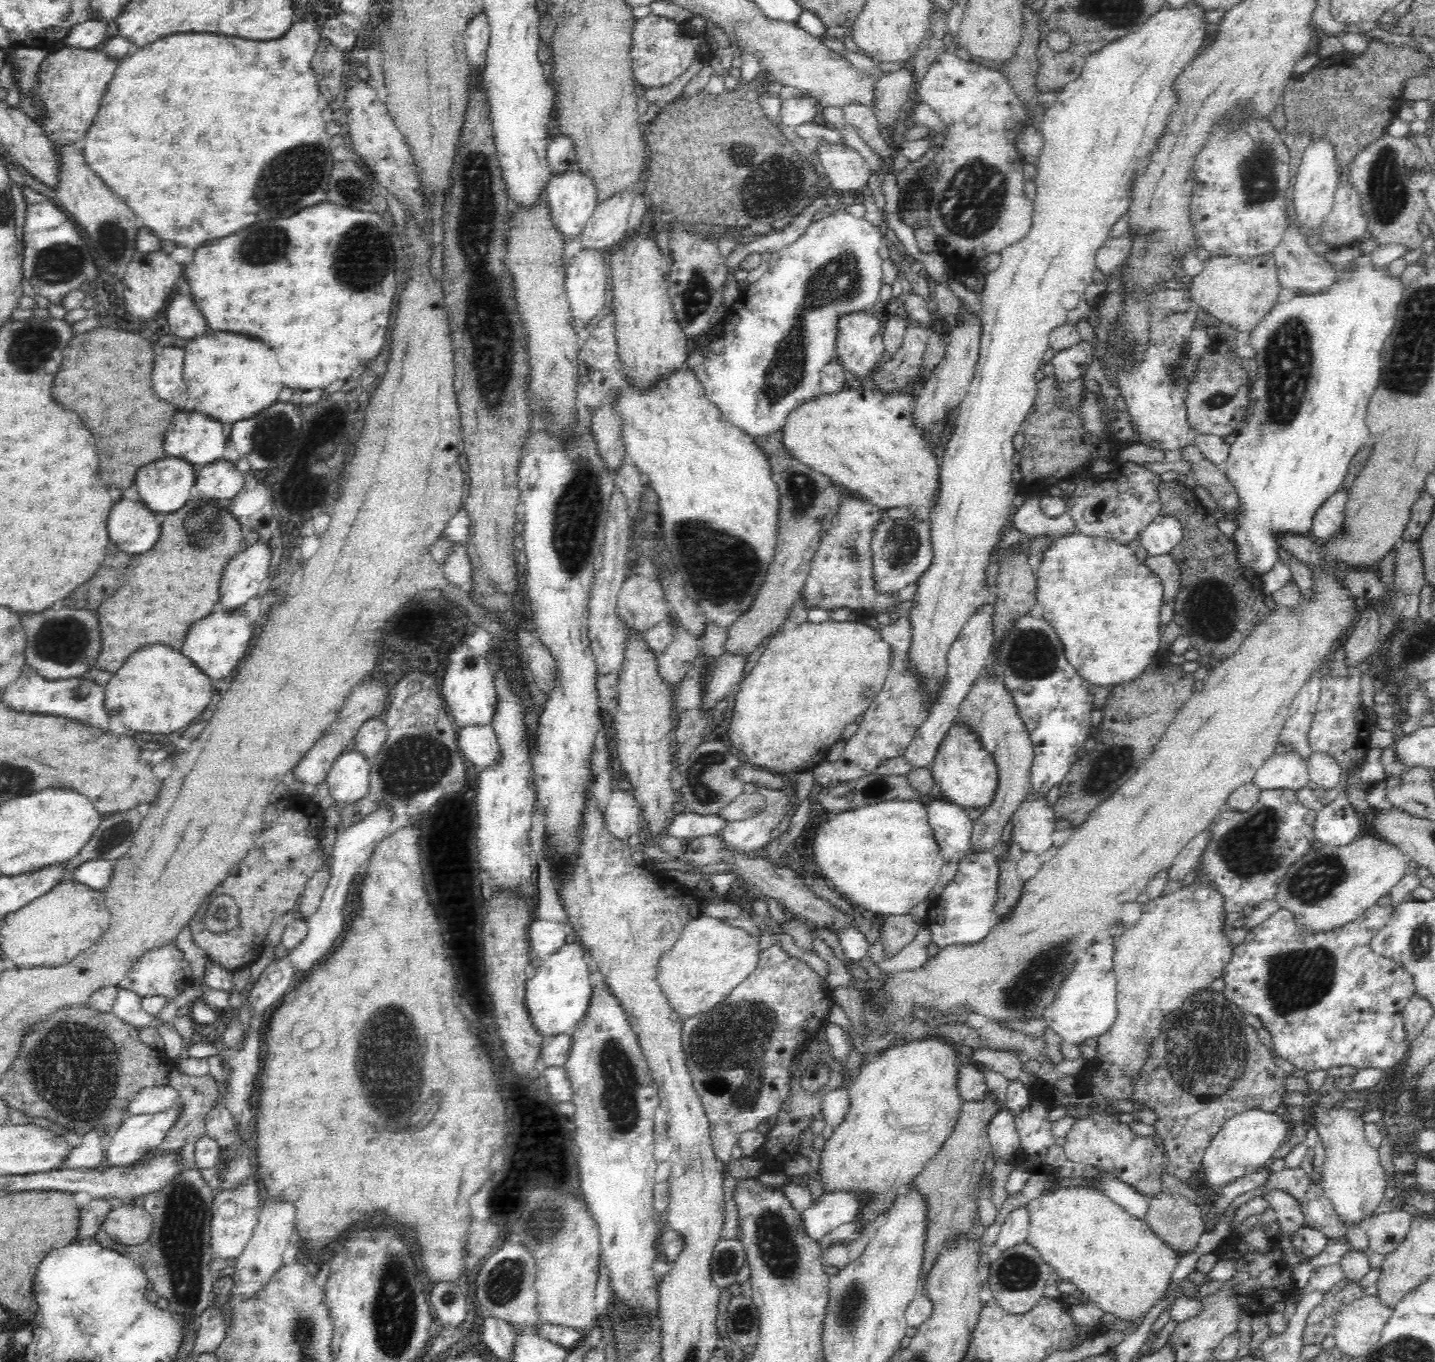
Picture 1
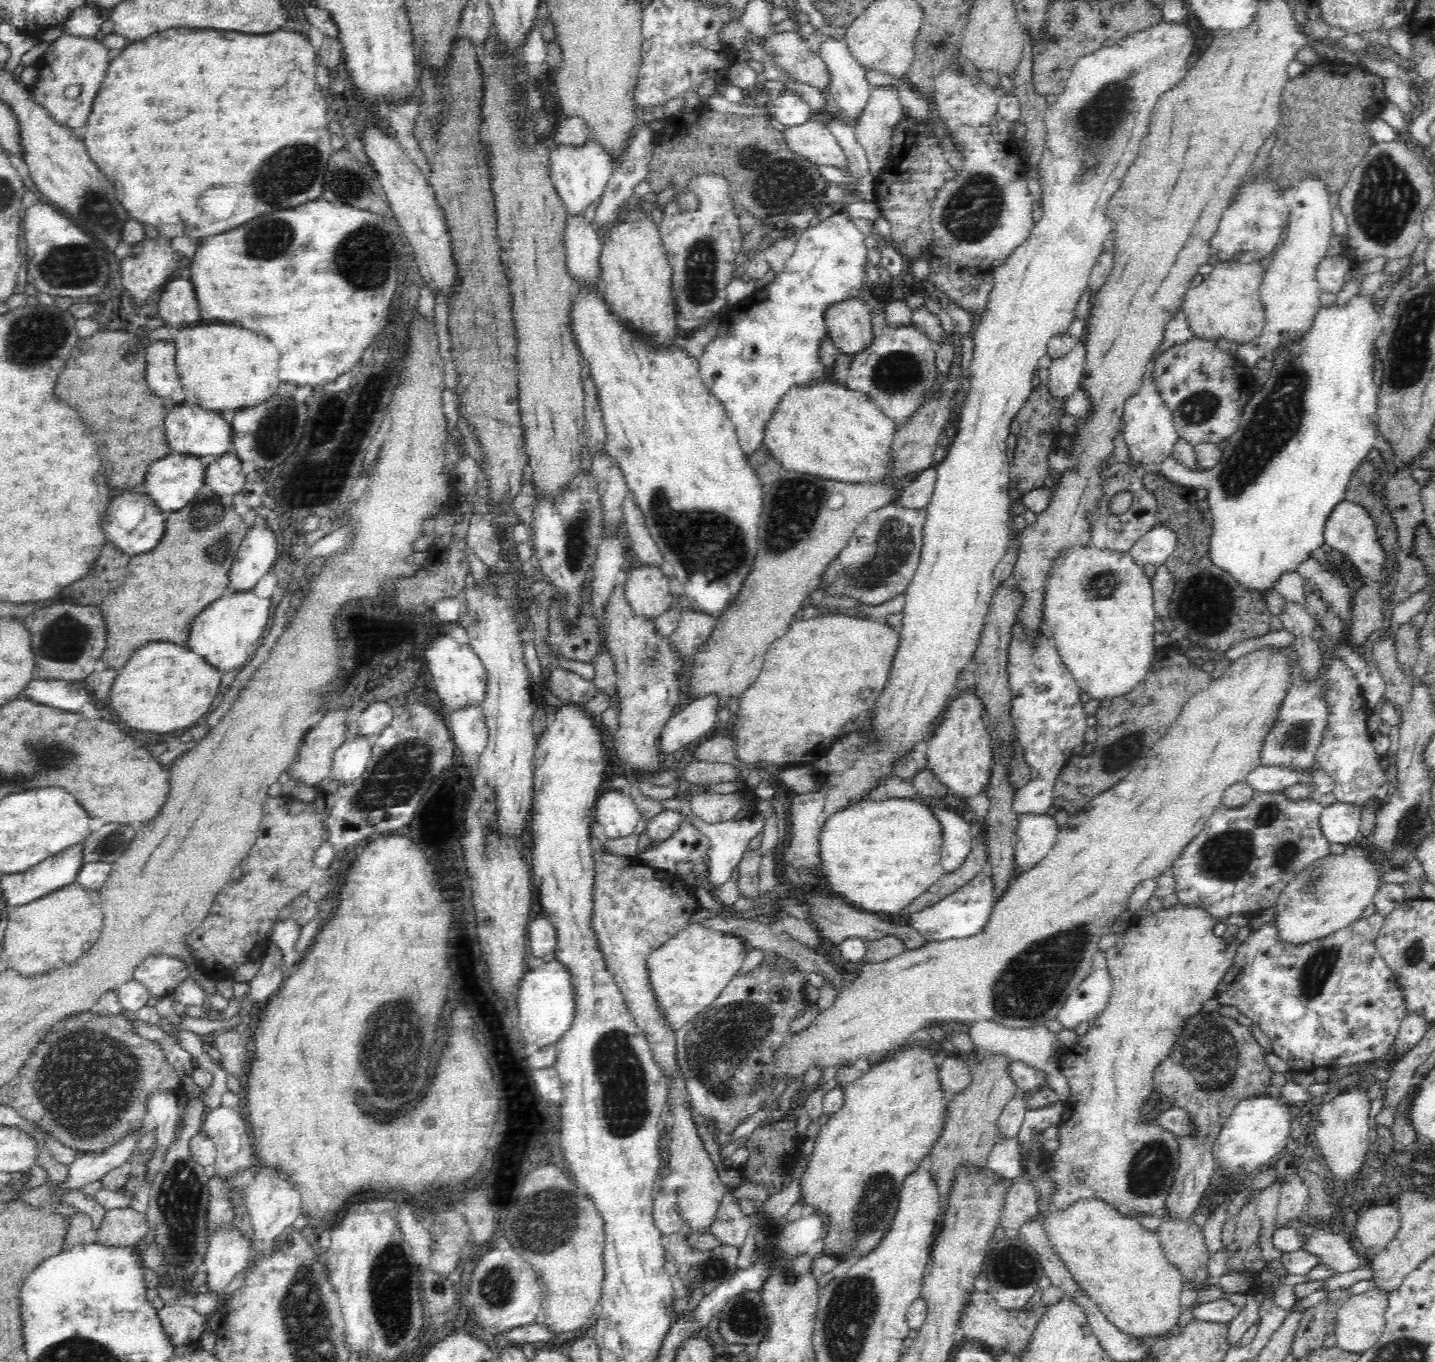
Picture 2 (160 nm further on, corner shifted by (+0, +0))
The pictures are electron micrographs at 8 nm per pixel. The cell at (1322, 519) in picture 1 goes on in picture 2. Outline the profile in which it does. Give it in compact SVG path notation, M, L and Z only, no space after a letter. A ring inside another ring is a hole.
M1348 499L1337 502L1330 511L1327 521L1323 524L1323 542L1330 548L1339 550L1354 566L1358 578L1375 585L1378 581L1387 579L1385 570L1381 570L1383 552L1378 542L1375 522L1362 505L1350 502Z

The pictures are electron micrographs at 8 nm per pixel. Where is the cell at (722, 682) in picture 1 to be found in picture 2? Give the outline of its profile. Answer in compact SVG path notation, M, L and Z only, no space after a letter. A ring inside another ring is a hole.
M706 694L679 707L662 732L662 753L676 755L702 735L710 735L719 723L718 694Z

